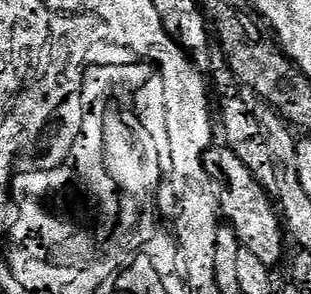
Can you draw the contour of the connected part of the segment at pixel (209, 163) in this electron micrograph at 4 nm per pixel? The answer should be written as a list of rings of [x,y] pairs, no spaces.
[[[213,145],[204,152],[204,171],[213,184],[216,182],[220,186],[219,214],[227,220],[233,233],[239,237],[241,248],[254,253],[254,257],[258,257],[258,261],[262,261],[270,269],[275,268],[275,263],[284,255],[286,232],[273,200],[255,180],[250,169],[225,145]]]

